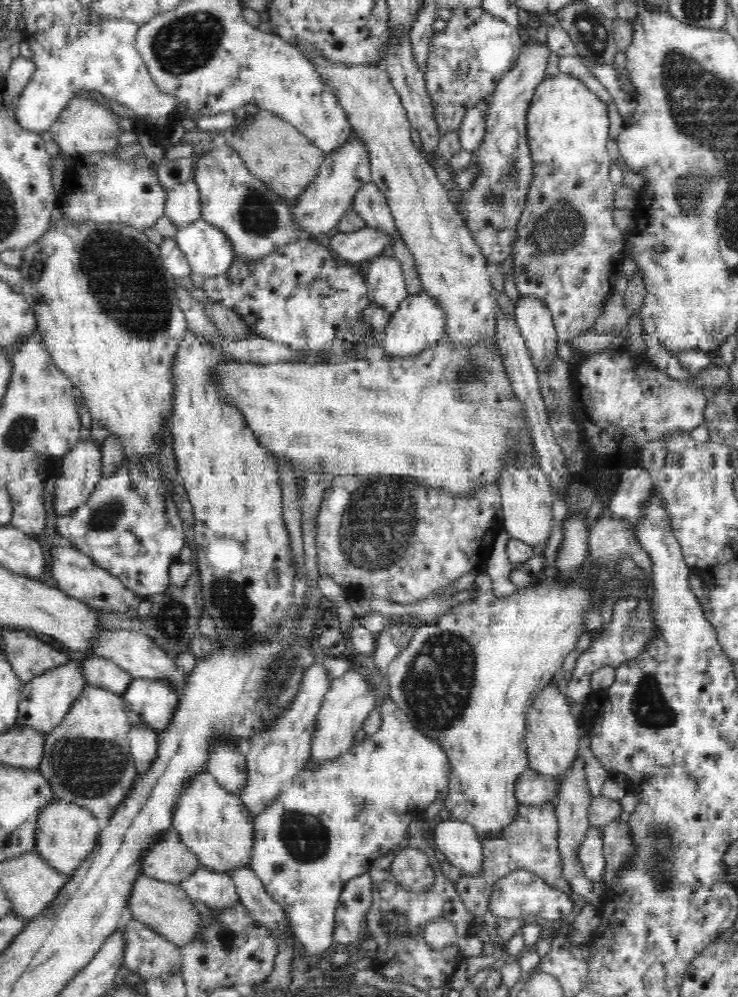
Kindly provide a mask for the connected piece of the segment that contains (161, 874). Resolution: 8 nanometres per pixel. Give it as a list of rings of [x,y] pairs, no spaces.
[[[172,828],[163,835],[163,842],[146,855],[144,875],[164,883],[182,885],[200,868],[199,856],[183,844],[180,834]]]

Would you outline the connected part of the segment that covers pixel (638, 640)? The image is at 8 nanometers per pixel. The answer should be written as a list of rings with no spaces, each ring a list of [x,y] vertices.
[[[624,598],[613,606],[610,622],[601,630],[596,639],[572,659],[570,678],[563,681],[565,695],[570,704],[584,704],[592,689],[590,688],[590,673],[594,668],[608,663],[616,668],[625,658],[634,656],[653,634],[653,627],[648,614],[649,600]]]

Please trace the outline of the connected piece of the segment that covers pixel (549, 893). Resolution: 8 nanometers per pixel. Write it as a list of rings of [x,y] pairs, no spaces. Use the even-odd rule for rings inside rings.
[[[520,870],[512,872],[494,884],[494,892],[490,896],[490,910],[500,920],[524,920],[534,915],[543,918],[552,925],[556,920],[561,920],[571,914],[573,901],[569,894],[561,888],[548,884],[532,872]]]

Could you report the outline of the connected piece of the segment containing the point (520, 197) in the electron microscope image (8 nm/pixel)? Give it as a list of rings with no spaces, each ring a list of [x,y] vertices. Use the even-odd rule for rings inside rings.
[[[531,32],[530,40],[521,44],[516,62],[504,72],[492,91],[493,100],[486,112],[488,134],[475,154],[476,159],[480,159],[482,173],[469,190],[461,213],[489,266],[502,263],[514,251],[520,238],[518,226],[535,178],[535,164],[528,144],[527,112],[536,87],[548,76],[546,68],[550,56],[552,48],[548,46],[544,32]]]

